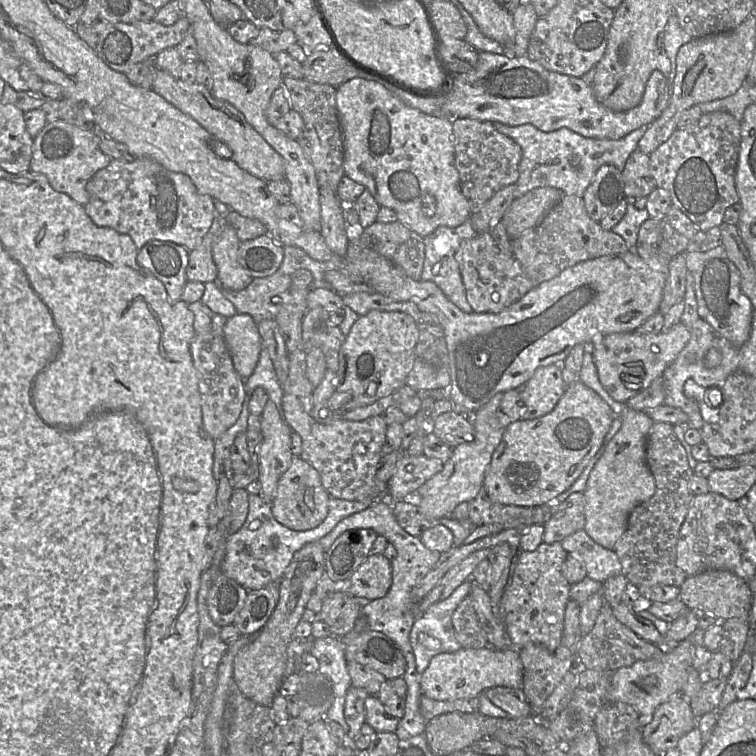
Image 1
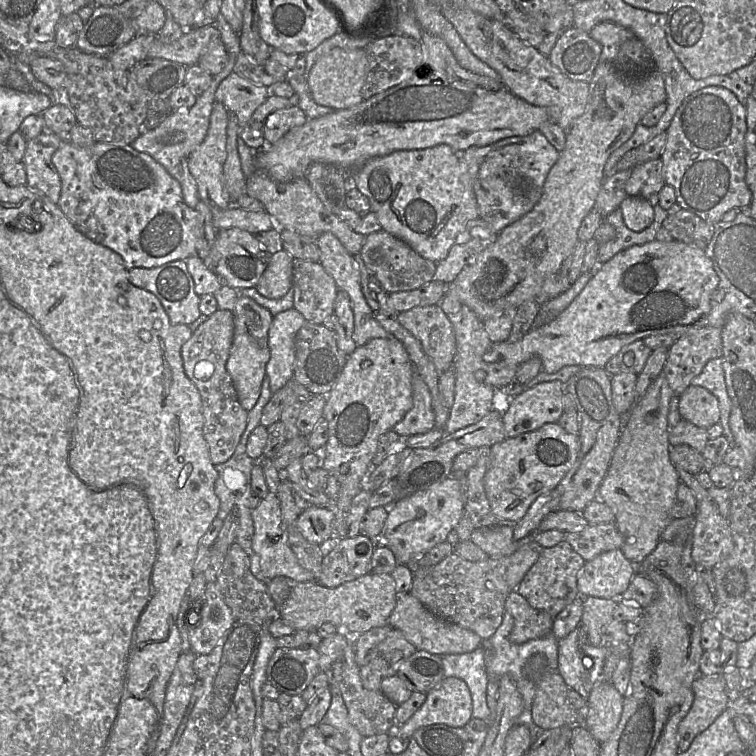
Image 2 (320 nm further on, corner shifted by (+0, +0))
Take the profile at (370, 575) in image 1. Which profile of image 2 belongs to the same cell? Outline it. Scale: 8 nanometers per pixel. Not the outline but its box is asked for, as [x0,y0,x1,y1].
[279,573,397,638]

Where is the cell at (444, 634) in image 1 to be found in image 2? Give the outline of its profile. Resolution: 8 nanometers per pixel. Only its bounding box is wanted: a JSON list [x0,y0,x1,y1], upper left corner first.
[442,647,491,721]

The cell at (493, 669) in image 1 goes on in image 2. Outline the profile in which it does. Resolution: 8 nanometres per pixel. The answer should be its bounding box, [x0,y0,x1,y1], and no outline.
[390,677,472,738]

